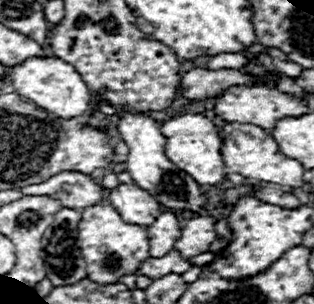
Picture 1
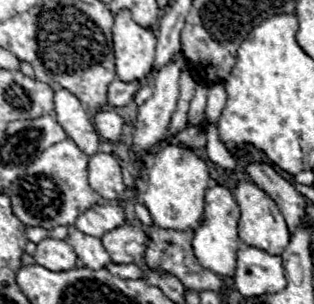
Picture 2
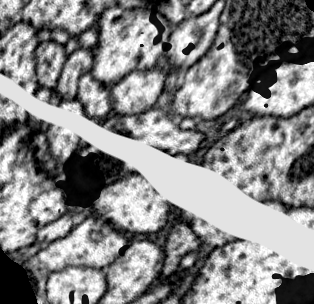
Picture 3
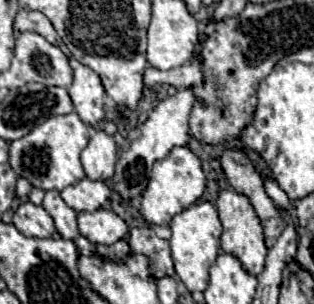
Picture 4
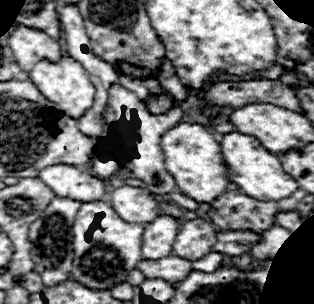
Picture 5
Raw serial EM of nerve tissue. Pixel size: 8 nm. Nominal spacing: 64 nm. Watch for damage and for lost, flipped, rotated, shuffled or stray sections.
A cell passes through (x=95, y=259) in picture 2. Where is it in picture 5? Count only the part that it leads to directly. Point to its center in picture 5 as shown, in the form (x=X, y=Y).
(x=172, y=268)

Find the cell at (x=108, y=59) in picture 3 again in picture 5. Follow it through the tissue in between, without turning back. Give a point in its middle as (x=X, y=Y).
(x=108, y=248)

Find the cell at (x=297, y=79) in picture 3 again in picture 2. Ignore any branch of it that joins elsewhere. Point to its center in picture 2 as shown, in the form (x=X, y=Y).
(x=135, y=47)

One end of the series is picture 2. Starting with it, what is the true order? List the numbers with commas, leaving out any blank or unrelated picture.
2, 5, 4, 1, 3

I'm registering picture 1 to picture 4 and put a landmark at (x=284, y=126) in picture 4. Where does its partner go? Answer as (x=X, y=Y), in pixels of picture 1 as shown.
(x=188, y=26)

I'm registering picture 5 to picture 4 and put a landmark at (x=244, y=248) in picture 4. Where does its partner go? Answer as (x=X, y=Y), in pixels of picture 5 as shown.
(x=284, y=127)

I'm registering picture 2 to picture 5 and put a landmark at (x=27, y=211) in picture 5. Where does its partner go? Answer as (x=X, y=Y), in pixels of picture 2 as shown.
(x=22, y=107)

